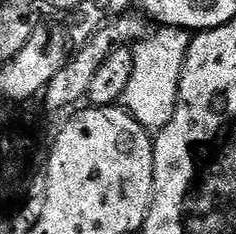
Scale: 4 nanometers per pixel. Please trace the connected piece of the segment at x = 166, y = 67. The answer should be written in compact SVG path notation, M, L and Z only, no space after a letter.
M161 26L150 31L149 35L133 48L131 79L127 81L123 107L144 128L148 128L150 133L160 132L163 126L167 126L167 122L171 122L171 114L175 114L179 78L183 70L183 62L187 58L190 39L190 33L183 28Z

